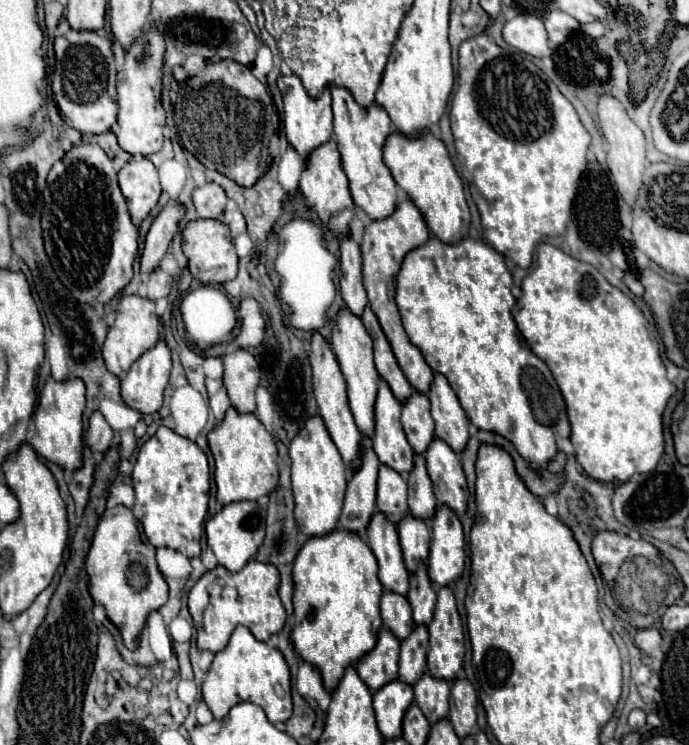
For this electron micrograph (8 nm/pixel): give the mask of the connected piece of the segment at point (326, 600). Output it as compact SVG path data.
M335 529L325 537L311 537L299 551L293 567L295 627L291 643L297 655L313 665L323 685L333 693L349 665L367 655L381 629L379 599L383 585L377 579L377 559L357 533Z

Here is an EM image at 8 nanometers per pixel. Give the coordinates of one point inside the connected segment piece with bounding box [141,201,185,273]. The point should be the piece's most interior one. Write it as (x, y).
(165, 225)

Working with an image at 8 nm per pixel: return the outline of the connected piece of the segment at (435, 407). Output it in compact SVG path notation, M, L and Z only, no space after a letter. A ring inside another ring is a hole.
M435 375L431 391L431 415L435 419L435 435L443 439L455 453L465 451L469 441L469 421L459 399L443 375Z

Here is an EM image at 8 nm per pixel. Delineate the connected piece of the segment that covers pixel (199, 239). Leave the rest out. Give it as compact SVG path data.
M197 219L183 231L183 253L189 259L191 275L201 283L227 283L237 275L237 253L227 225L215 219Z

